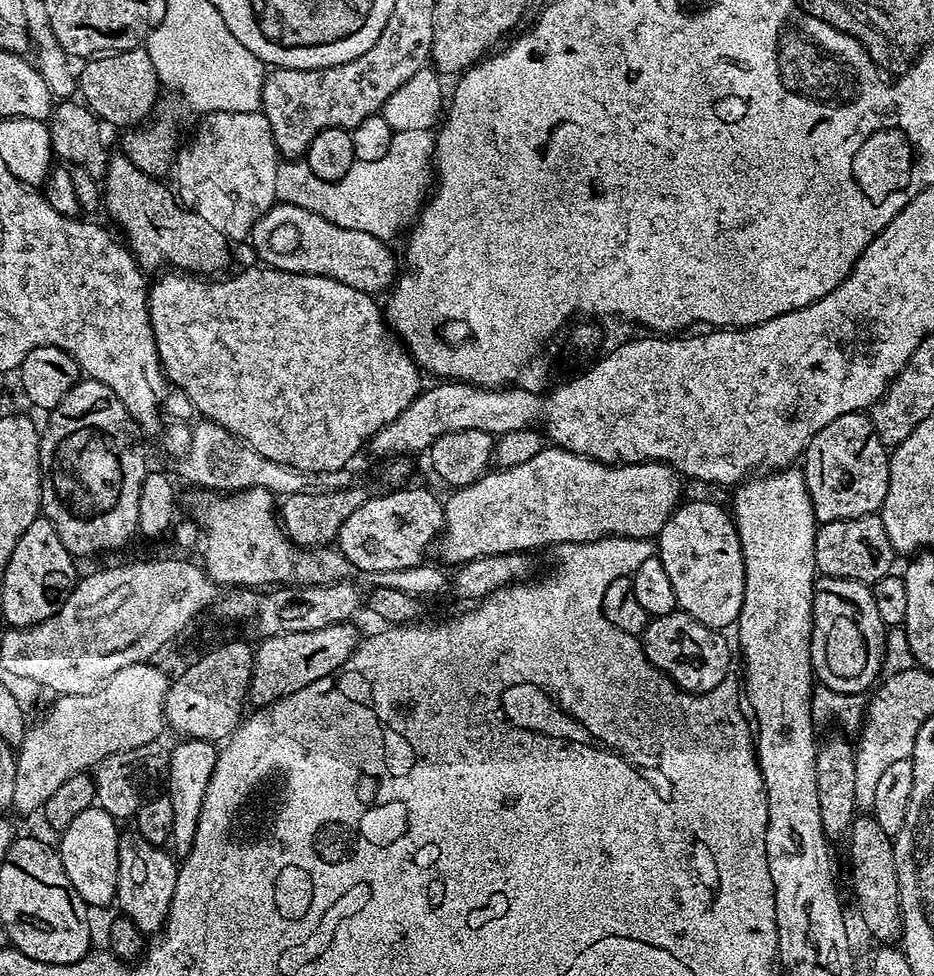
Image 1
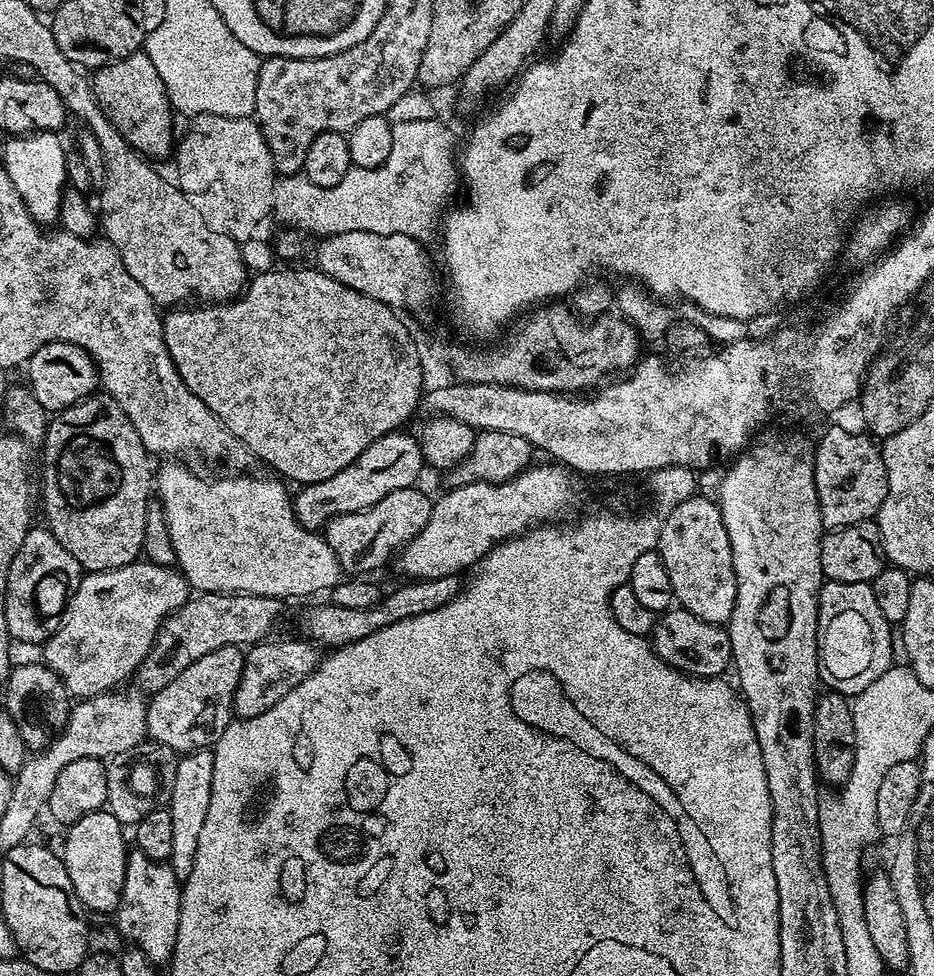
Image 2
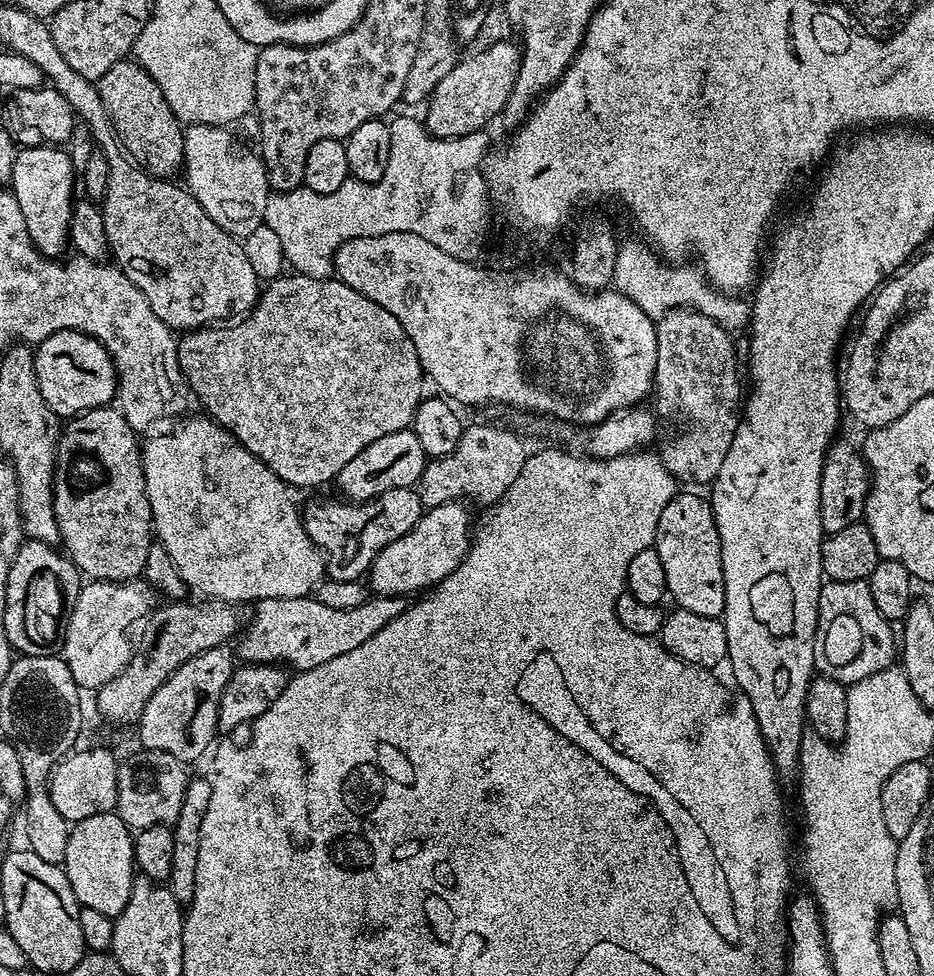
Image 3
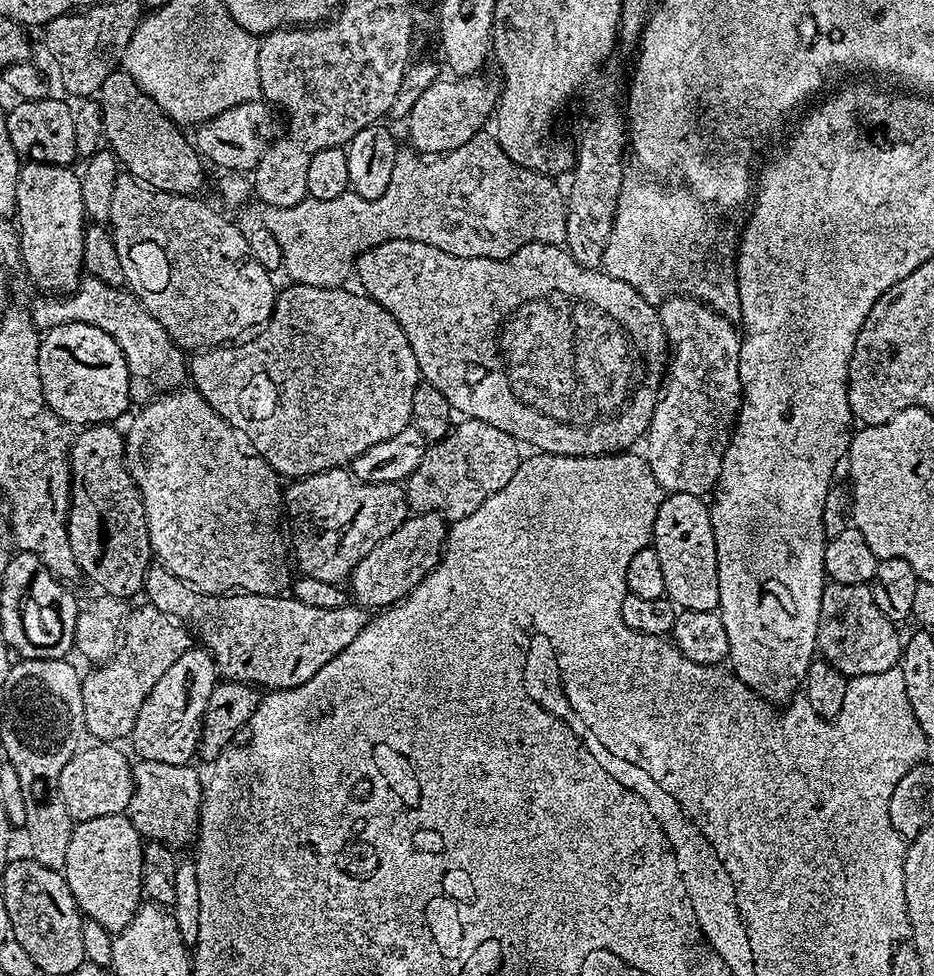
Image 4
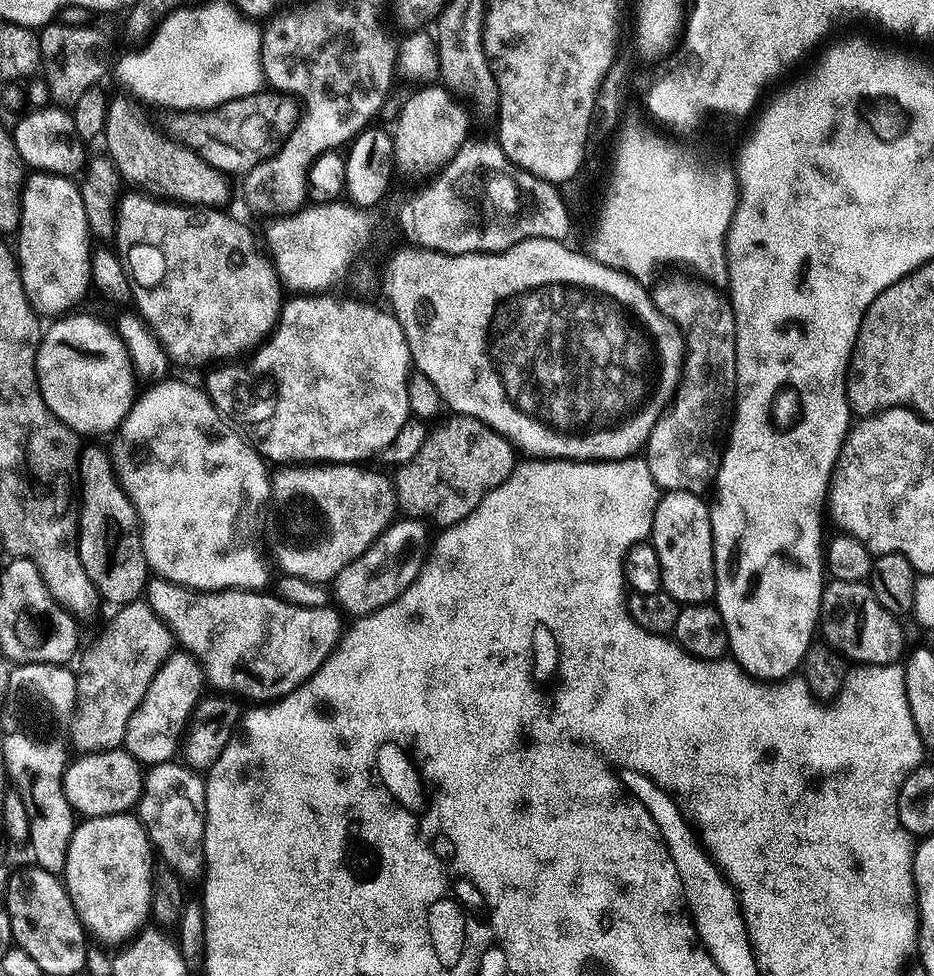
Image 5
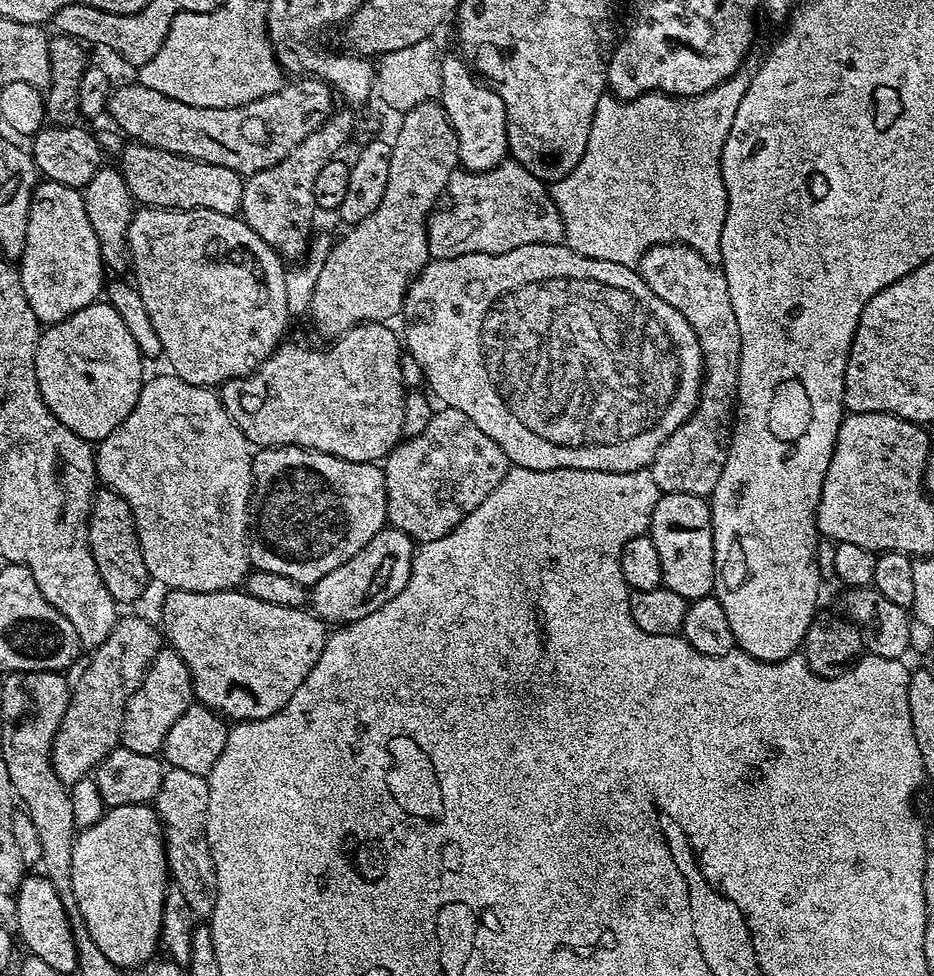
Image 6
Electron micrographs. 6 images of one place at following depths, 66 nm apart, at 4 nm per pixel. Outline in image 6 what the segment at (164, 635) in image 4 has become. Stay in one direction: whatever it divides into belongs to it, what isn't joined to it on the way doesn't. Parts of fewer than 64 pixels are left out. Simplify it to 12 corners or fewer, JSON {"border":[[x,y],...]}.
{"border":[[119,617],[71,685],[54,774],[78,783],[120,744],[126,706],[162,647]]}

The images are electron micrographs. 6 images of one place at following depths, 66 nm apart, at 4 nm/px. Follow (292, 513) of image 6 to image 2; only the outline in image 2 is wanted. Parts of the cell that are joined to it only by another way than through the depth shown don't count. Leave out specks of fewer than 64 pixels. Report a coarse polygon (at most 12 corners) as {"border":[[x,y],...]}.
{"border":[[413,486],[336,516],[322,535],[345,573],[389,563],[430,518]]}

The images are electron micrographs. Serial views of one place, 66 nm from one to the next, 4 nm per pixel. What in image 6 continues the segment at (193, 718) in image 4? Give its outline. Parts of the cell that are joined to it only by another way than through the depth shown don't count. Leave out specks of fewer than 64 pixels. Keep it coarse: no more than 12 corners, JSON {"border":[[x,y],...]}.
{"border":[[161,647],[126,706],[120,744],[157,755],[193,703],[186,662]]}

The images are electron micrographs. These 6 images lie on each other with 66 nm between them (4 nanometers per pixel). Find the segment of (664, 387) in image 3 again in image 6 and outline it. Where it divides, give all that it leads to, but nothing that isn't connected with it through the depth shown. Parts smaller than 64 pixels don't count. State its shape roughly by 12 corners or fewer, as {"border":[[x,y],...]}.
{"border":[[654,244],[640,277],[694,330],[700,400],[658,450],[661,493],[711,497],[736,423],[740,335],[724,269]]}

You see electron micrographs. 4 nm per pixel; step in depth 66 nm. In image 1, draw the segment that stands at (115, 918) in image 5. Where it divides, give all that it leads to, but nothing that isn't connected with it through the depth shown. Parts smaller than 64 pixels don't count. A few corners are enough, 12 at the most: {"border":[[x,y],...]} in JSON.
{"border":[[93,806],[59,833],[66,878],[89,909],[115,901],[116,817]]}

